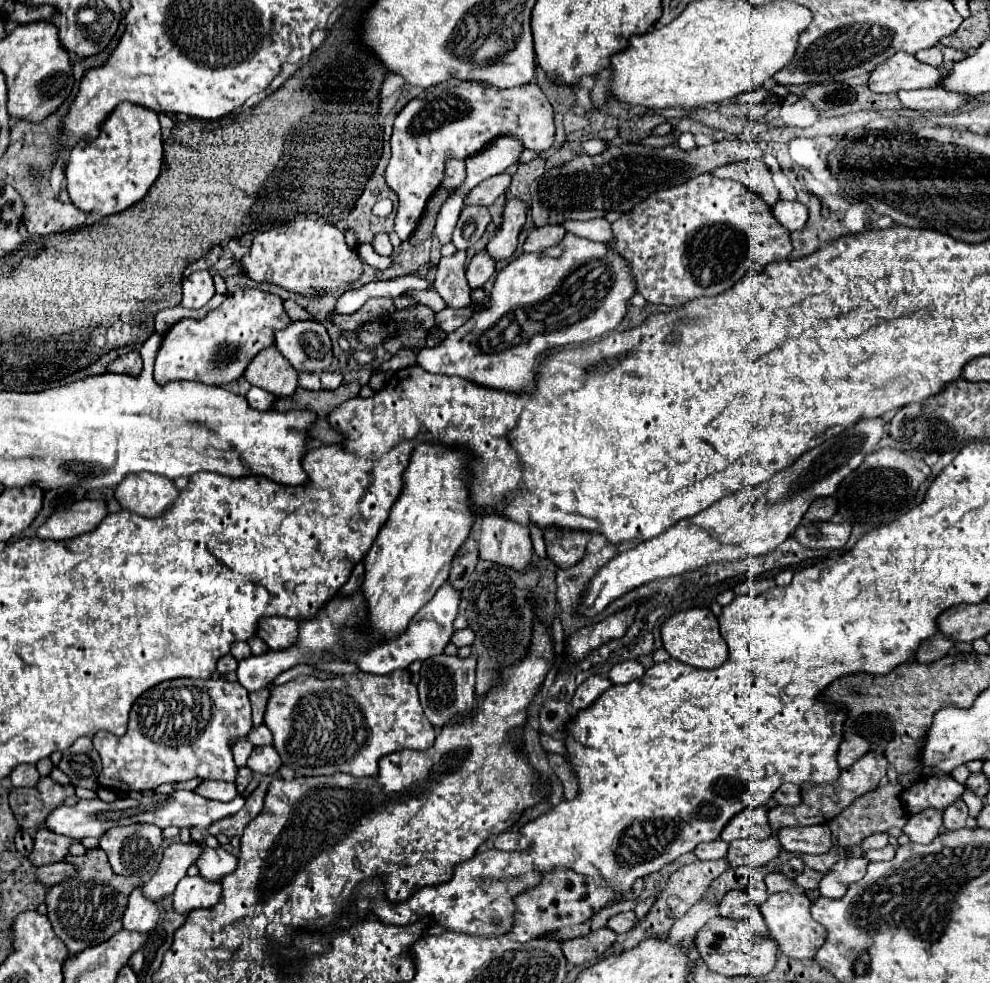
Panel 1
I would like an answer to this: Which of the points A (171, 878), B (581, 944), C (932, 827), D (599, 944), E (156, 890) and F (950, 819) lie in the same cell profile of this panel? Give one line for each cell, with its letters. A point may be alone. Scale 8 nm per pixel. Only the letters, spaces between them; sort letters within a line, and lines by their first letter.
A E
B D
C
F

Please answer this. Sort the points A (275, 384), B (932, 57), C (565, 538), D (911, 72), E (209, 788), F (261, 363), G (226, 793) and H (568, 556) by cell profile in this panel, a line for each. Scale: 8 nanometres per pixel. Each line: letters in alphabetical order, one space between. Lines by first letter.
A F
B
C H
D
E G

